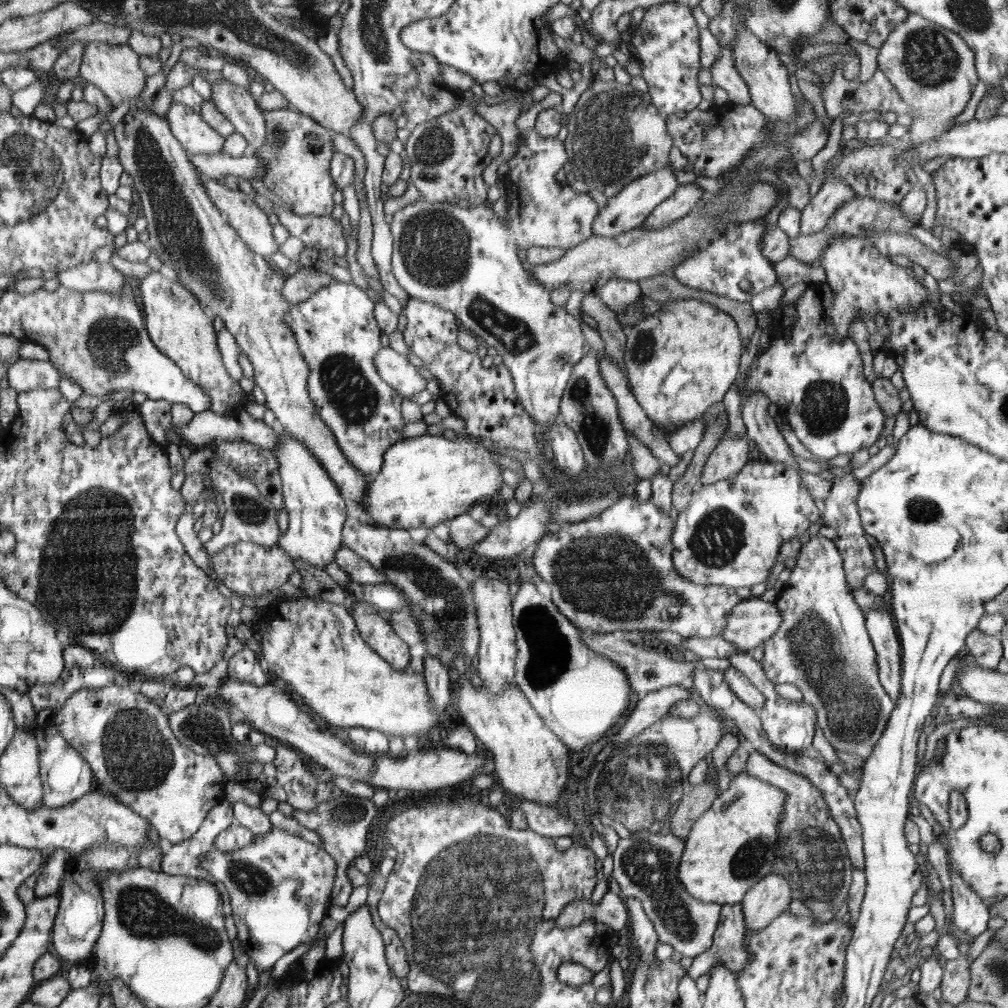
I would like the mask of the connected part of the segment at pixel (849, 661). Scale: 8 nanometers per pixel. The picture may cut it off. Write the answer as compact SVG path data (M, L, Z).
M820 534L804 538L800 554L797 556L796 566L792 569L787 586L782 588L781 592L778 593L776 606L780 608L780 614L783 615L784 620L780 628L763 642L764 656L762 656L762 661L759 663L762 666L761 669L764 671L764 674L766 674L766 678L775 685L794 684L794 686L797 686L803 694L803 700L808 702L809 706L813 707L817 717L817 724L822 728L824 736L828 739L830 744L832 744L836 750L856 754L866 762L866 759L872 754L872 749L875 748L876 742L878 742L878 739L882 736L882 731L884 731L884 727L886 727L886 723L888 723L888 718L895 708L895 704L892 702L892 699L890 699L890 695L886 693L886 689L884 689L882 683L880 683L876 651L866 628L864 610L858 606L858 603L851 595L851 590L848 588L846 574L843 568L842 555L840 555L840 551L838 551L838 547L834 544L834 541Z

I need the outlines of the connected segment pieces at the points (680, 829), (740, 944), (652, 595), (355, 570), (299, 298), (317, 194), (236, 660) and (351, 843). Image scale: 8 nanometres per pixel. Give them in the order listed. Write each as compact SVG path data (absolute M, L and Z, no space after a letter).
M704 780L699 785L687 791L682 804L676 809L675 816L672 817L672 834L678 838L686 838L689 835L692 825L700 818L707 808L712 806L714 798L718 794L718 782L711 785Z
M741 904L733 906L724 905L720 914L720 923L718 929L713 935L713 944L709 950L706 950L703 954L696 956L694 962L692 962L691 970L689 971L688 977L692 980L697 981L698 978L705 975L711 970L711 967L716 962L721 962L725 968L728 968L734 973L740 973L744 971L746 963L751 960L751 954L745 950L745 925L743 922Z
M627 493L624 497L622 496L616 504L599 514L598 517L591 517L580 522L570 523L566 528L562 528L557 532L548 533L544 538L536 540L534 551L532 552L534 558L532 564L536 572L542 576L542 580L551 586L551 600L559 607L561 612L567 615L567 618L574 623L579 630L586 631L588 634L592 631L595 633L613 633L620 635L621 631L641 633L643 631L658 632L661 630L670 630L670 632L680 634L682 638L705 637L707 640L710 637L722 635L724 629L727 628L728 616L730 616L732 609L734 609L742 599L736 595L736 590L732 587L716 585L702 586L687 582L683 576L675 570L674 546L671 541L673 530L672 518L669 516L666 517L662 512L659 512L659 508L656 507L651 500L644 502L644 504L639 504L636 498Z
M343 542L340 549L336 549L335 562L353 582L371 585L388 583L378 570L375 570L364 558L350 550Z
M313 267L301 269L295 274L288 274L282 294L284 294L284 300L296 305L308 300L315 292L318 292L319 288L328 285L331 281L332 278L328 273L317 271Z
M294 109L263 111L266 120L266 143L268 146L258 149L258 162L264 162L266 175L264 186L274 192L286 204L287 209L298 216L328 216L334 208L334 181L330 178L330 160L335 156L328 130L314 121L310 115Z
M246 647L228 660L227 674L245 683L258 684L260 687L273 683L269 675L262 671L254 651Z
M342 794L336 798L326 799L326 802L318 804L314 810L304 812L304 810L295 810L288 802L279 802L277 809L285 816L294 816L294 818L305 828L314 830L322 837L322 846L336 860L336 880L335 894L332 894L332 900L340 907L346 906L349 902L351 892L355 889L346 875L346 868L350 866L352 860L365 854L366 836L368 830L376 818L376 807L372 799L362 798L350 794Z

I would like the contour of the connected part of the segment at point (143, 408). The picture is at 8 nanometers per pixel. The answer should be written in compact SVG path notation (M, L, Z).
M146 399L134 407L141 414L152 439L160 445L168 446L173 440L171 410L172 404L166 400Z

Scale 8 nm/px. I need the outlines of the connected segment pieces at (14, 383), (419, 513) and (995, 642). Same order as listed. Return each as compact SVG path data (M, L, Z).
M45 357L41 359L18 359L10 364L5 385L18 393L37 389L38 387L55 389L60 384L59 369Z
M427 433L416 438L405 438L396 442L391 449L383 455L383 467L380 473L371 476L368 480L361 509L368 516L370 525L378 527L384 524L391 529L424 528L452 520L465 514L477 502L482 502L484 497L498 495L502 488L501 467L496 464L497 454L489 452L482 444L477 444L481 439L472 439L460 433L456 440L447 440L444 436L431 436Z
M974 628L966 636L965 648L969 649L975 663L985 669L996 669L1003 656L1001 639L996 634L986 634Z

